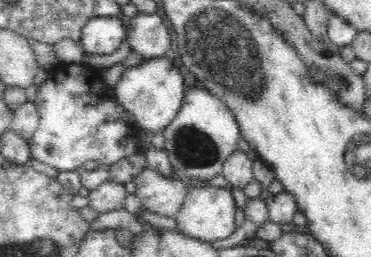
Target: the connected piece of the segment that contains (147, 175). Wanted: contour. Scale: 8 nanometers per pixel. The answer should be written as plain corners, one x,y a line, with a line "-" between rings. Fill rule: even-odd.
146,167
137,174
134,182
140,204
169,218
174,218
179,212
189,189
181,181

